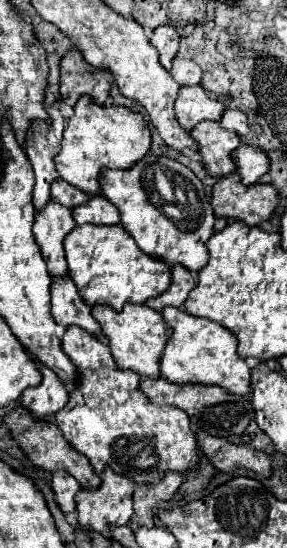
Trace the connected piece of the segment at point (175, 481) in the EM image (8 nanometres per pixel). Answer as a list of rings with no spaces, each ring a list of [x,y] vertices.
[[[167,472],[159,484],[137,484],[133,492],[135,500],[135,514],[131,518],[131,528],[137,530],[139,526],[153,526],[153,508],[161,500],[169,500],[179,486],[183,484],[183,474]]]

